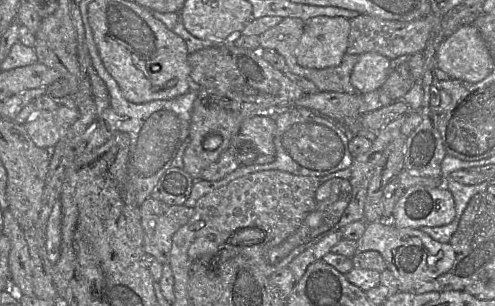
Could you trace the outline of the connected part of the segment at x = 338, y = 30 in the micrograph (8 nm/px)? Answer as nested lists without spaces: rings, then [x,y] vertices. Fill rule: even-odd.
[[[316,16],[305,22],[296,48],[297,63],[306,68],[337,66],[348,44],[350,20],[342,16]]]

